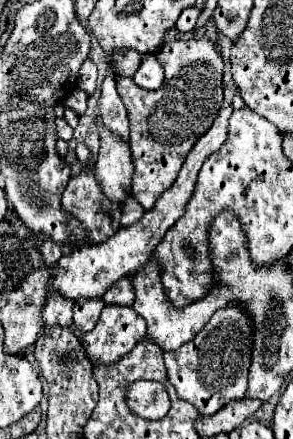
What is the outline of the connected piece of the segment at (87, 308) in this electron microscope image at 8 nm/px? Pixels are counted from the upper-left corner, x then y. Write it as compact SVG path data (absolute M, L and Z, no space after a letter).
M94 298L94 300L78 300L74 304L74 324L82 330L82 332L90 332L98 318L100 318L100 312L104 308L104 300L102 298Z

